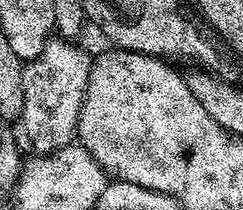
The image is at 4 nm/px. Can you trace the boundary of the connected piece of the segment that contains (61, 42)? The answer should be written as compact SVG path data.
M53 38L43 51L22 67L21 128L37 154L48 154L74 143L93 60L72 39Z

